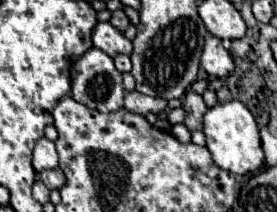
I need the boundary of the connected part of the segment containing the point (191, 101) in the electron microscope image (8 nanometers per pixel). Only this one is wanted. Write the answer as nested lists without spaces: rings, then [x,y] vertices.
[[[188,90],[186,92],[186,98],[184,98],[184,104],[182,104],[184,112],[186,112],[186,118],[184,118],[184,126],[190,130],[190,132],[196,132],[196,130],[202,130],[202,116],[206,114],[206,104],[202,100],[200,94]]]

